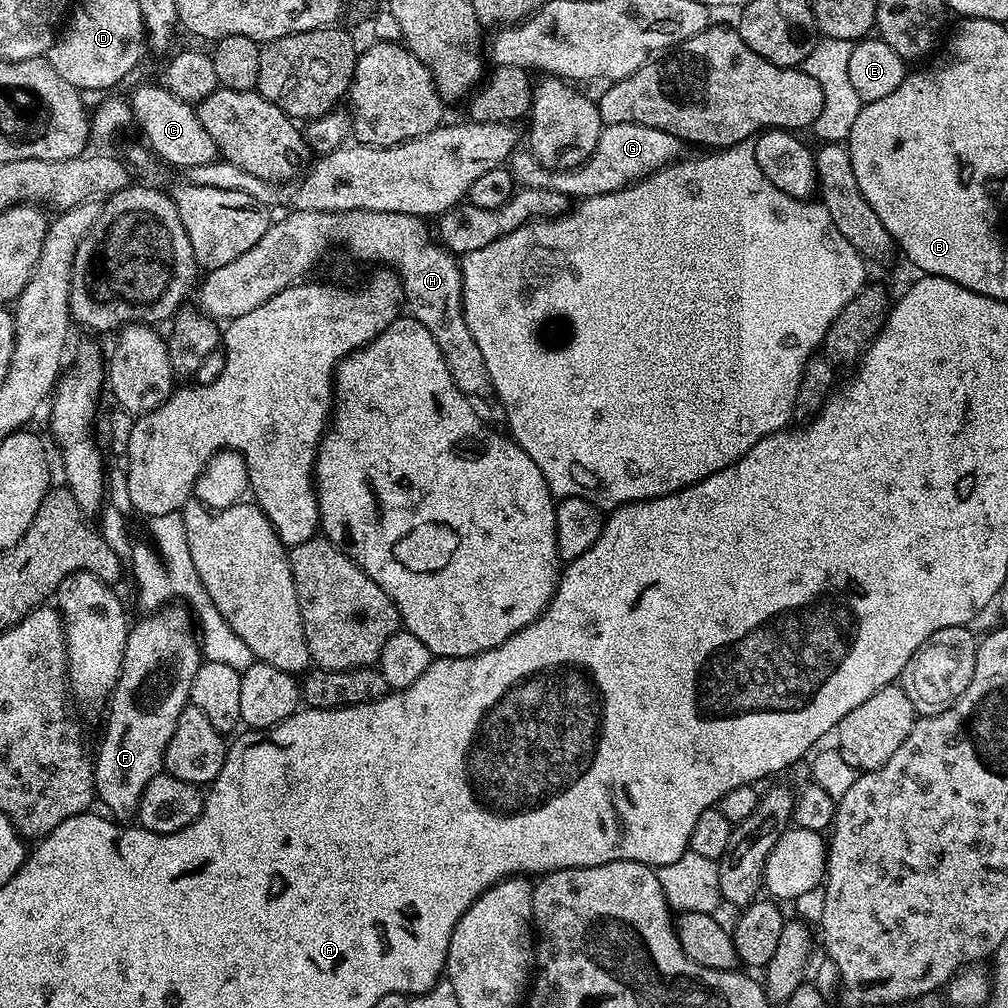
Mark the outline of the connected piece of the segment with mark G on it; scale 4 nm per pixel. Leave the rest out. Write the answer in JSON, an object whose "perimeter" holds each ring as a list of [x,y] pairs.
{"perimeter":[[[618,122],[604,125],[602,134],[598,134],[598,144],[594,146],[594,152],[577,168],[546,170],[530,150],[517,150],[512,154],[510,171],[517,185],[525,188],[549,188],[566,194],[569,198],[587,198],[610,194],[614,190],[622,190],[629,184],[646,179],[651,172],[681,159],[680,148],[682,142],[674,134],[666,134],[666,130]]]}

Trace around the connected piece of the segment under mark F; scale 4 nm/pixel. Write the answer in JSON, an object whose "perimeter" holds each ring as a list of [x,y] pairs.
{"perimeter":[[[169,603],[143,618],[129,627],[122,670],[107,709],[104,741],[94,752],[96,796],[116,818],[135,817],[142,790],[150,778],[164,772],[164,751],[170,734],[174,734],[178,714],[189,707],[190,682],[194,682],[202,663],[194,616],[183,603]]]}

